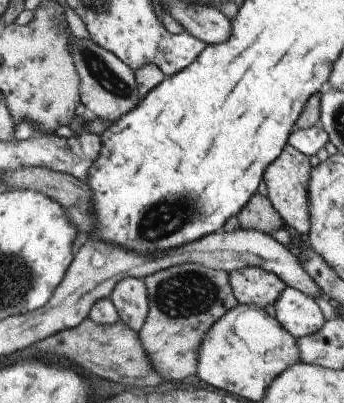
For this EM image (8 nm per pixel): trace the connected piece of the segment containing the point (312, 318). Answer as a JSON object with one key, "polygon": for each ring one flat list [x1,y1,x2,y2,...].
{"polygon":[[289,286,274,306,277,322,295,338,311,336,325,326,325,317,315,299]]}

